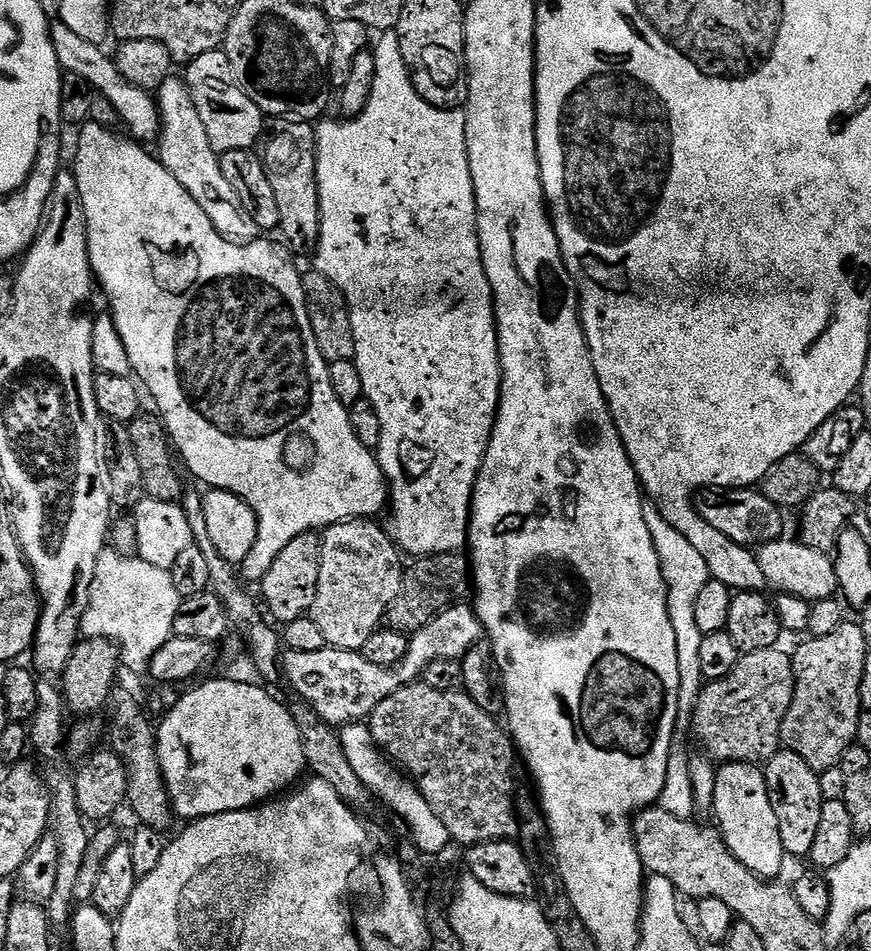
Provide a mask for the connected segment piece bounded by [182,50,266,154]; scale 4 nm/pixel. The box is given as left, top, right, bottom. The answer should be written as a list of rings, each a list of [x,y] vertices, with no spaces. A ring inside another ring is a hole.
[[[223,50],[207,52],[187,65],[182,79],[190,90],[190,98],[194,98],[194,107],[198,110],[198,118],[202,118],[202,126],[206,126],[206,134],[210,137],[210,146],[218,154],[230,150],[252,150],[259,145],[266,127],[264,112],[238,86],[234,78],[234,70],[230,66],[230,58],[226,58]]]

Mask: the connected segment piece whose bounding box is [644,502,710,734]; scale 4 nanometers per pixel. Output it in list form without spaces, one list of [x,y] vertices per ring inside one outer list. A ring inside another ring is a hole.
[[[648,502],[644,505],[646,514],[646,526],[650,526],[650,538],[654,538],[654,550],[658,550],[658,558],[662,566],[664,581],[668,587],[668,609],[670,610],[670,622],[674,625],[674,638],[678,646],[678,718],[676,719],[677,733],[686,734],[692,732],[692,715],[696,709],[696,703],[700,697],[700,690],[704,675],[702,674],[701,651],[702,638],[705,636],[702,630],[698,630],[698,621],[694,615],[694,602],[698,602],[698,593],[702,586],[710,578],[708,575],[708,563],[698,550],[683,534],[678,534],[666,518],[657,510],[656,505]]]

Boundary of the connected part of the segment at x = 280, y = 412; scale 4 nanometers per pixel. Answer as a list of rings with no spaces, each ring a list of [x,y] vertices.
[[[91,122],[83,125],[79,129],[80,137],[76,140],[76,165],[74,171],[76,181],[78,182],[78,194],[80,201],[84,207],[86,214],[86,230],[88,231],[88,253],[90,254],[90,266],[92,267],[92,275],[95,283],[104,287],[104,296],[108,299],[110,315],[114,326],[118,326],[118,334],[122,338],[122,346],[126,346],[126,354],[132,363],[132,371],[135,379],[152,395],[152,400],[156,403],[155,411],[158,413],[161,420],[164,421],[164,426],[168,430],[168,438],[172,442],[173,449],[178,453],[179,459],[182,461],[183,467],[193,472],[202,483],[208,484],[209,489],[221,488],[230,494],[234,494],[238,498],[242,498],[246,502],[246,506],[250,506],[250,510],[254,510],[254,514],[258,518],[258,538],[254,538],[254,547],[250,549],[250,554],[246,554],[242,565],[242,576],[245,581],[258,582],[266,574],[266,570],[270,570],[270,566],[274,566],[274,558],[278,558],[278,554],[282,550],[286,550],[286,546],[290,546],[290,542],[294,538],[298,538],[302,534],[313,530],[323,530],[329,528],[331,524],[336,524],[339,520],[354,520],[357,518],[376,518],[379,517],[379,512],[389,507],[390,493],[388,491],[388,479],[384,477],[384,472],[380,469],[380,462],[377,453],[373,449],[362,446],[362,442],[358,442],[358,434],[354,434],[354,426],[350,426],[350,418],[348,417],[348,408],[338,402],[338,394],[334,394],[334,386],[330,386],[330,370],[328,369],[329,361],[325,360],[322,350],[318,350],[318,342],[314,338],[314,330],[308,321],[308,311],[304,309],[304,277],[301,269],[296,269],[296,264],[291,260],[289,249],[283,243],[271,244],[267,238],[261,238],[251,242],[233,242],[227,240],[222,234],[218,234],[218,230],[214,230],[214,226],[210,222],[210,218],[206,218],[206,210],[202,210],[202,206],[198,206],[198,202],[194,202],[194,198],[190,198],[190,194],[186,194],[186,190],[182,190],[182,182],[178,182],[178,178],[174,178],[174,174],[170,174],[170,170],[166,170],[163,164],[155,155],[152,156],[147,152],[143,143],[137,142],[127,135],[119,136],[118,133],[112,132],[111,127],[103,124],[93,124]]]

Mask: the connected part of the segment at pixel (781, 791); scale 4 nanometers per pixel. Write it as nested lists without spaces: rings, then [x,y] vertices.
[[[781,750],[763,765],[766,790],[770,794],[770,806],[774,806],[776,833],[789,857],[811,857],[814,837],[818,835],[818,821],[822,818],[822,806],[826,799],[821,777],[798,754]]]

